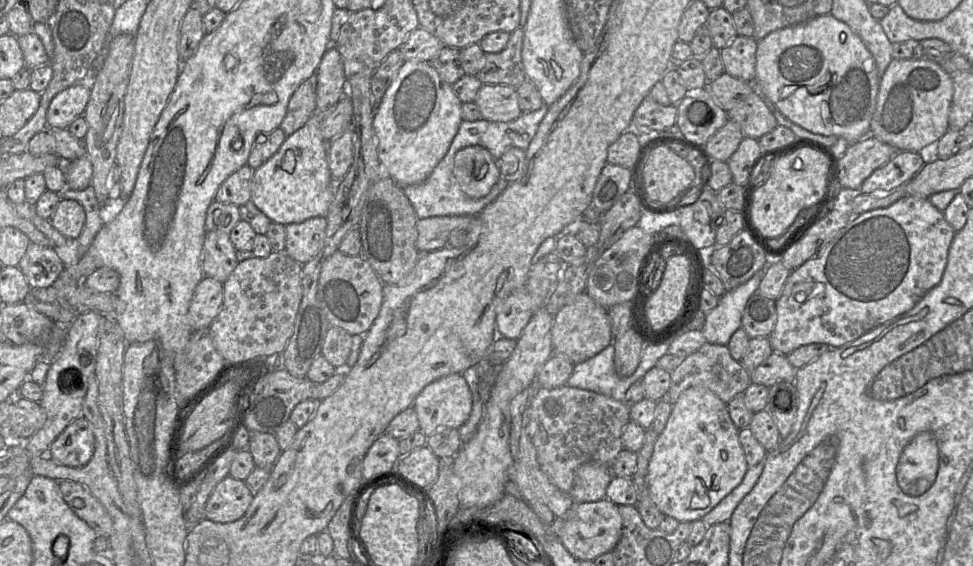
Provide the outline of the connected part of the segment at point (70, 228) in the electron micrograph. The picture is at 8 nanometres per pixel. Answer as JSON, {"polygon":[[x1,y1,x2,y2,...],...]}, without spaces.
{"polygon":[[61,199,51,224,67,239,76,240,85,225,85,210,76,200]]}

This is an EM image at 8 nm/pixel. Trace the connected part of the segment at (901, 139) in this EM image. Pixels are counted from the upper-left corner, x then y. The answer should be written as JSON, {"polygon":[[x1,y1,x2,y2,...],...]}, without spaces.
{"polygon":[[925,58,918,60,893,59,890,62,889,66,887,67,886,71,880,78,876,108,870,124,870,135,893,146,897,150,897,152,901,151,919,152,925,146,933,142,938,142,939,139,949,130,949,111,952,103,952,97,953,97,952,75,950,75,946,70,944,70,943,67,938,63]]}

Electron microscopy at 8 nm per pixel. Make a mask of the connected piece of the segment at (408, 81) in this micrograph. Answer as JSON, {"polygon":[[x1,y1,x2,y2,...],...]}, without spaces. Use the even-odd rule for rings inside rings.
{"polygon":[[404,61,376,106,373,129,385,174,401,187,425,181,443,159,462,121,462,102,426,61]]}

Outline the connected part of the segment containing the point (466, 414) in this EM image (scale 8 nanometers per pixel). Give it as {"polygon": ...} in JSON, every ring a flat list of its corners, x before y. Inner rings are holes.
{"polygon":[[449,374,428,384,416,397,412,407,419,421,419,430,427,437,441,429,459,429,470,417,473,393,462,374]]}

